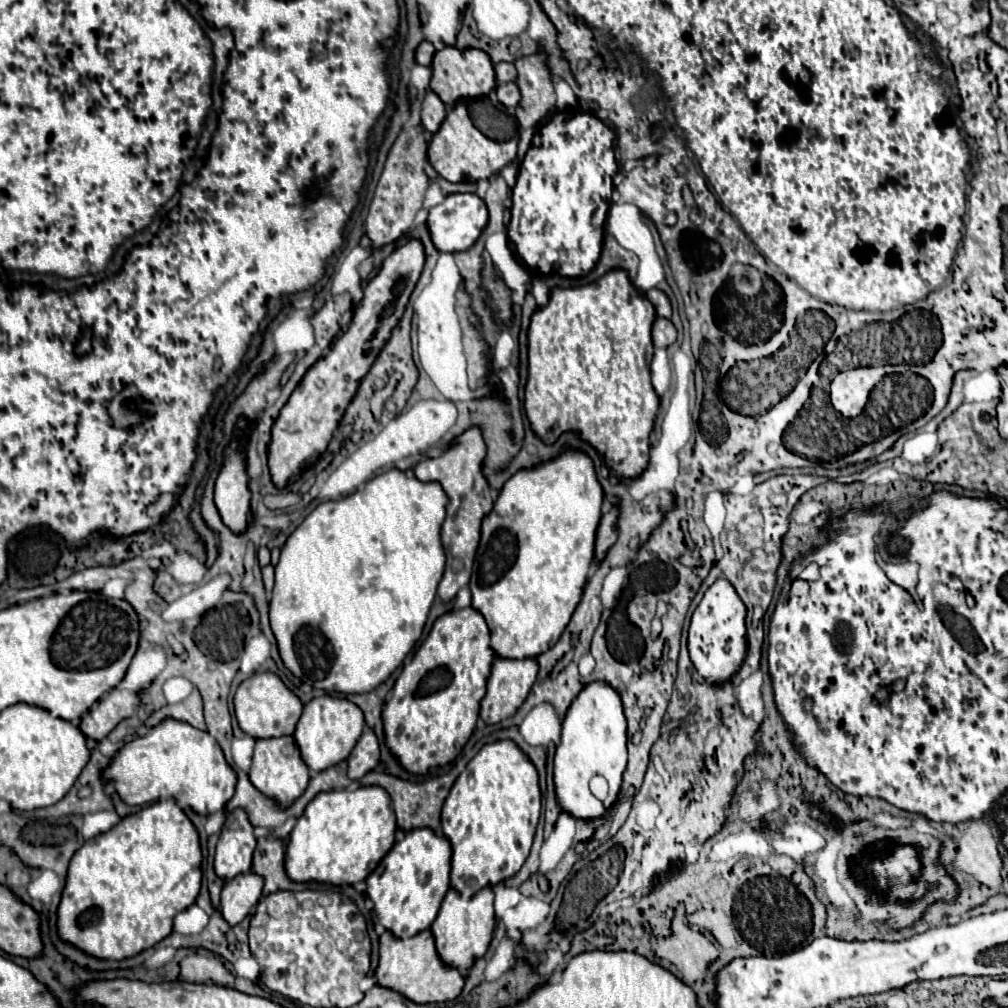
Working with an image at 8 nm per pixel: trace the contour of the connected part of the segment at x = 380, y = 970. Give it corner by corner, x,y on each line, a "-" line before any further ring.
422,930
412,938
396,938
392,932
384,932
380,936
380,964
376,968
376,978
380,986
398,990
416,1004
454,1000
464,986
464,974
442,962
432,930

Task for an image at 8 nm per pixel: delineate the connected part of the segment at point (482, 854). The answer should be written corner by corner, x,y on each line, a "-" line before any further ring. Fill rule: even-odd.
512,740
482,746
454,782
444,808
442,832
452,844
450,884
462,896
514,876
528,858
540,818
538,772
530,758

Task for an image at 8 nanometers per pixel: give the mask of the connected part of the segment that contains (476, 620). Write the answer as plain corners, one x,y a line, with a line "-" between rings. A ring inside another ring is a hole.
472,606
460,610
454,608
434,622
428,638
412,656
412,662
402,668
402,674
394,684
394,694
384,706
386,744
408,772
424,774
430,768
446,766
462,752
464,744
476,728
480,716
480,702
486,694
486,682
490,678
494,658
496,654
490,648
488,624
484,616

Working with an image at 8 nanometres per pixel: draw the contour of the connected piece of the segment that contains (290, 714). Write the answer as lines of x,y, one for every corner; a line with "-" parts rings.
260,672
246,678
234,694
234,712
238,724
252,738
274,738
292,734
300,720
302,708
304,706
300,698
274,672

